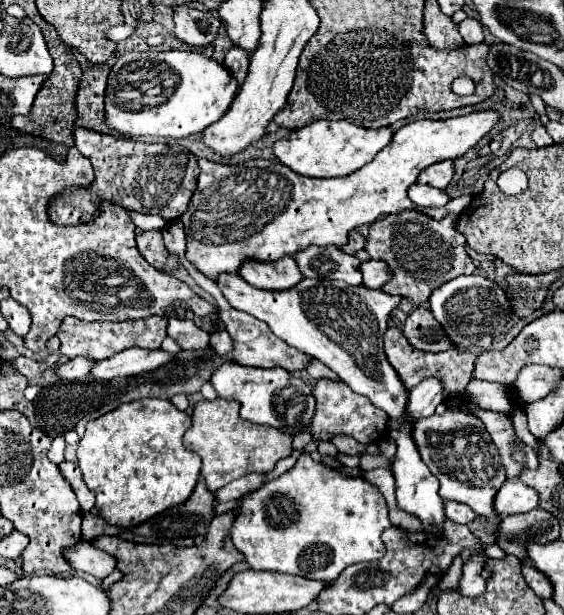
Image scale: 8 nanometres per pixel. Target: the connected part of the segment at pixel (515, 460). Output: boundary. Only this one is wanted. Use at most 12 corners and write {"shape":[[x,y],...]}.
{"shape":[[479,410],[509,480],[539,466],[507,414]]}

